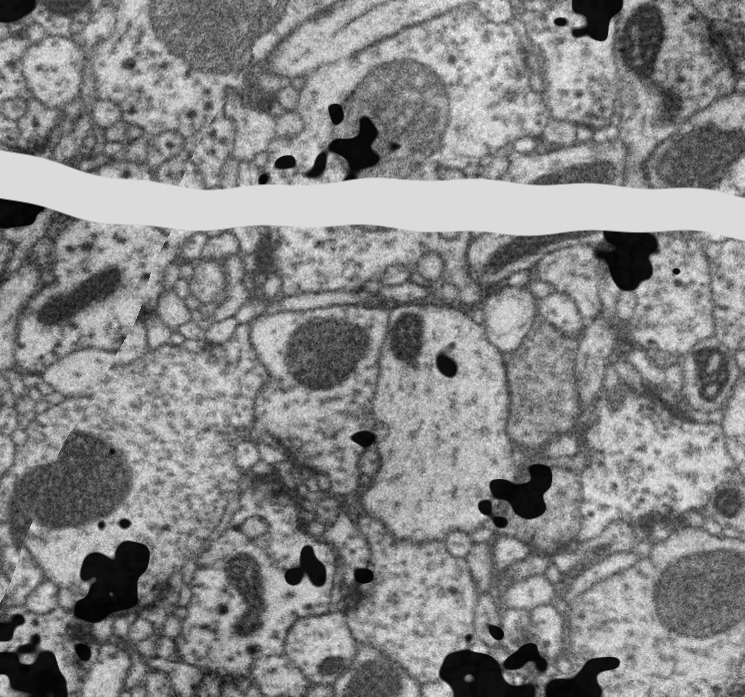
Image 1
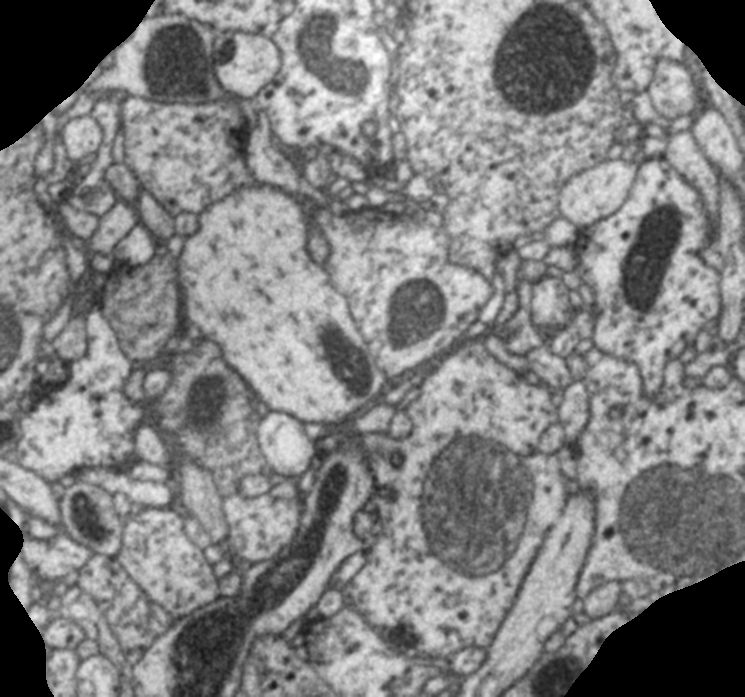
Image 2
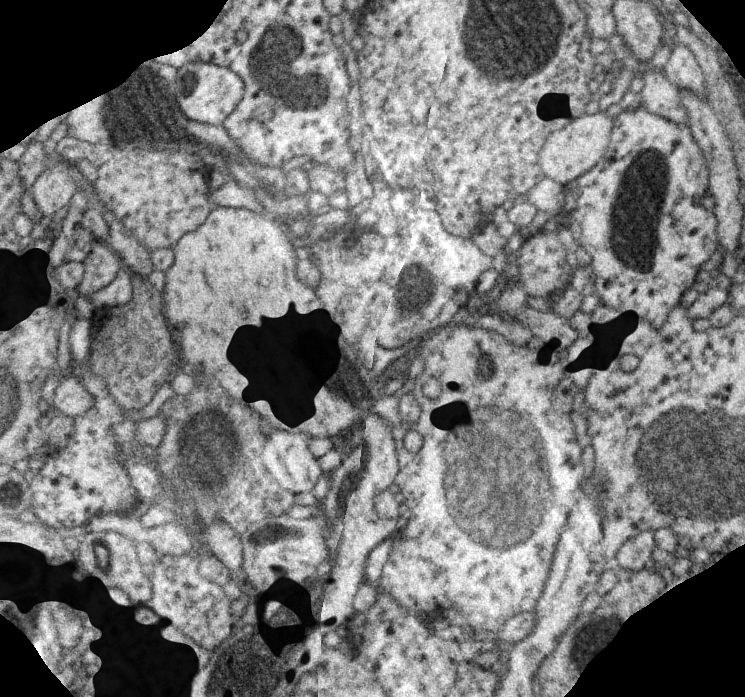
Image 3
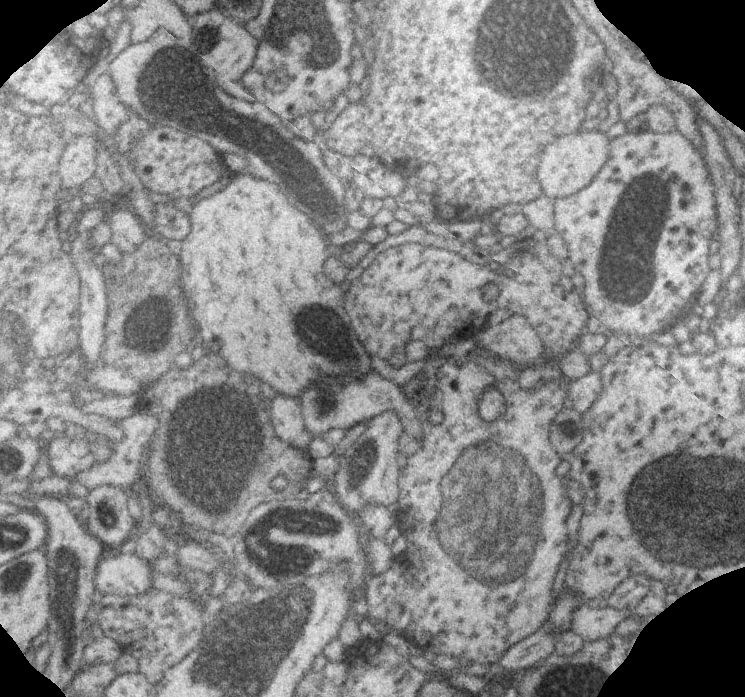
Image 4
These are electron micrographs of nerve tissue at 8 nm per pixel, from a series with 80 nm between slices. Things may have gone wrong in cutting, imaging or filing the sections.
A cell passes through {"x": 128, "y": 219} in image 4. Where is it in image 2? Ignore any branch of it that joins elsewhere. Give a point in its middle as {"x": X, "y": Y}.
{"x": 115, "y": 223}

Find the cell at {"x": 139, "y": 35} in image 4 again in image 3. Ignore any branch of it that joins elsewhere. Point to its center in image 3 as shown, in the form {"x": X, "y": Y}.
{"x": 293, "y": 103}

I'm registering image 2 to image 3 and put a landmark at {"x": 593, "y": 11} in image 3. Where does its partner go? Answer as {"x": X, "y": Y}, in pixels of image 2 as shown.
{"x": 629, "y": 56}

